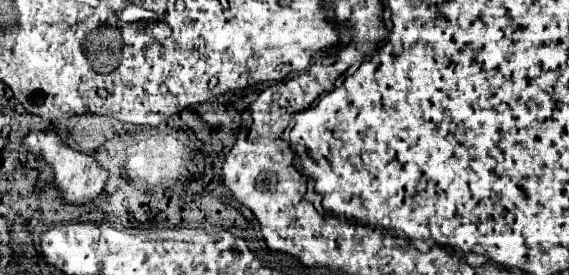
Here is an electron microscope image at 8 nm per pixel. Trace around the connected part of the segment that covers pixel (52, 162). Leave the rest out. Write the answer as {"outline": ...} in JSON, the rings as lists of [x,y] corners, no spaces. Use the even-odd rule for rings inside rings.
{"outline":[[[31,131],[21,139],[21,145],[27,147],[39,161],[45,161],[53,169],[55,185],[65,203],[83,205],[87,201],[93,201],[107,185],[109,171],[93,155],[71,149],[57,131]]]}

